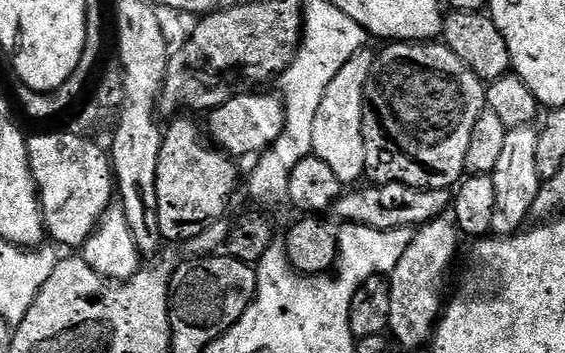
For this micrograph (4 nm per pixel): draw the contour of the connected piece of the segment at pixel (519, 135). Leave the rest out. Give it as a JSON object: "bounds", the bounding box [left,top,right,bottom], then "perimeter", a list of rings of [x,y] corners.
{"bounds":[491,128,542,237],"perimeter":[[[510,128],[499,163],[492,172],[495,182],[495,214],[491,221],[491,233],[494,237],[515,236],[526,227],[525,220],[530,219],[529,211],[535,206],[535,194],[539,194],[542,178],[539,166],[535,166],[535,146],[539,146],[538,129]]]}

